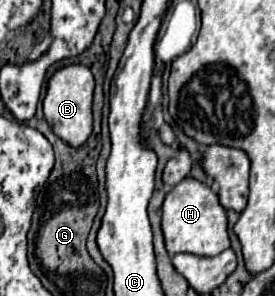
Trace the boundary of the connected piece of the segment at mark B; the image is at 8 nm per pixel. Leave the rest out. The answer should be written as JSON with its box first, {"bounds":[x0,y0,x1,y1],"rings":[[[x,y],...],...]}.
{"bounds":[44,65,94,149],"rings":[[[70,65],[58,69],[48,81],[48,91],[44,97],[44,117],[50,123],[52,131],[74,149],[82,147],[92,133],[92,95],[94,77],[86,65]]]}

